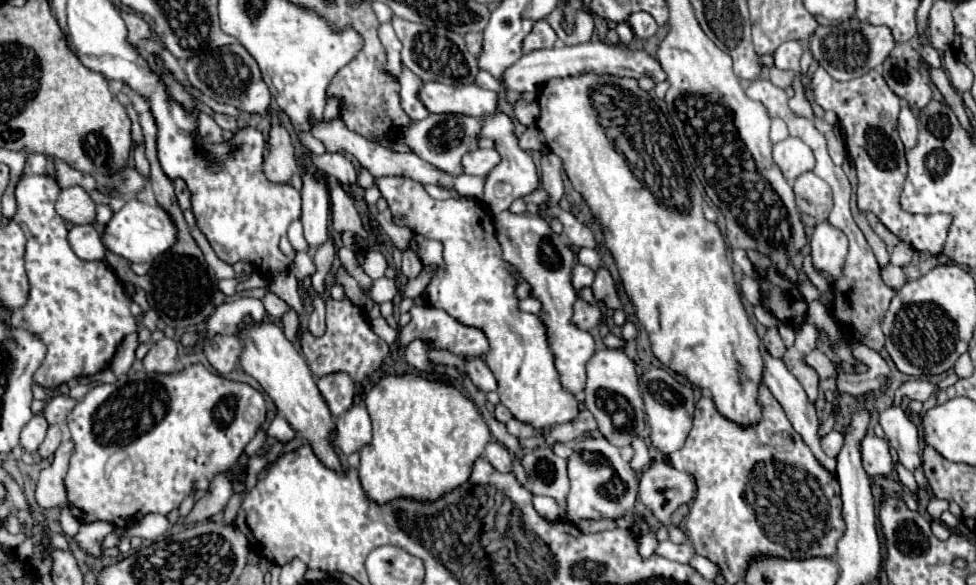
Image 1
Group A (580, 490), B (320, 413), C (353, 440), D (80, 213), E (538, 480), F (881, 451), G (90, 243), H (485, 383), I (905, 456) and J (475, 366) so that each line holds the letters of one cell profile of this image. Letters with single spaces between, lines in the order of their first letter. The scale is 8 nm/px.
A
B
C
D
E
F
G
H J
I

